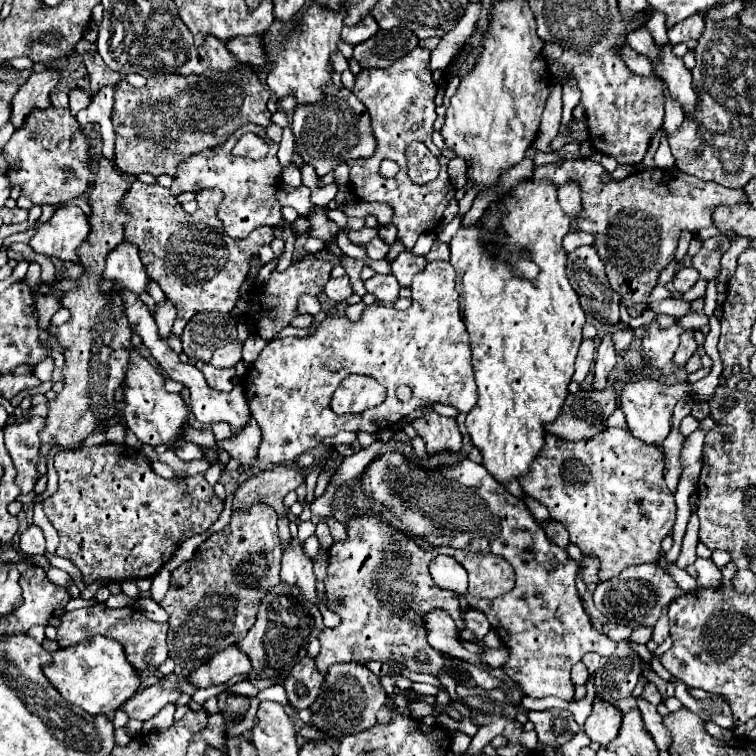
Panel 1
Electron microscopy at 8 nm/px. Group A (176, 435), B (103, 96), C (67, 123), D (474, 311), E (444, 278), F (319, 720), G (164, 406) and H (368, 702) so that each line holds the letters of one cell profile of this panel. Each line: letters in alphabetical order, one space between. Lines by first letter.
A G
B
C
D
E
F H

